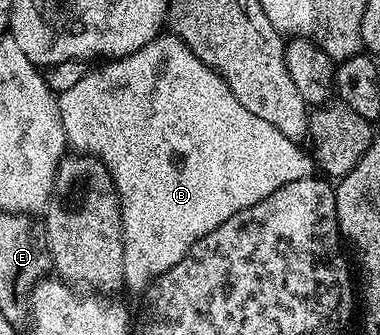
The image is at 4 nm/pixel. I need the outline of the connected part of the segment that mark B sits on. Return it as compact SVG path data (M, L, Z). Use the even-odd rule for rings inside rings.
M160 34L149 44L140 50L136 50L127 56L107 59L99 68L91 67L76 82L76 86L71 86L64 90L58 96L58 105L60 106L60 118L64 122L64 134L66 143L75 153L95 156L103 166L110 172L112 182L118 191L118 201L122 207L122 241L124 242L124 274L122 279L125 287L131 288L135 294L145 292L149 284L152 283L160 274L164 274L204 234L219 228L232 214L244 210L248 206L254 206L268 194L272 194L280 186L288 186L288 182L296 182L300 178L311 175L312 160L309 155L301 152L299 145L295 141L284 138L272 122L264 122L264 118L256 118L256 114L244 110L240 102L236 102L236 94L224 82L224 78L214 69L197 56L189 46L173 34Z

